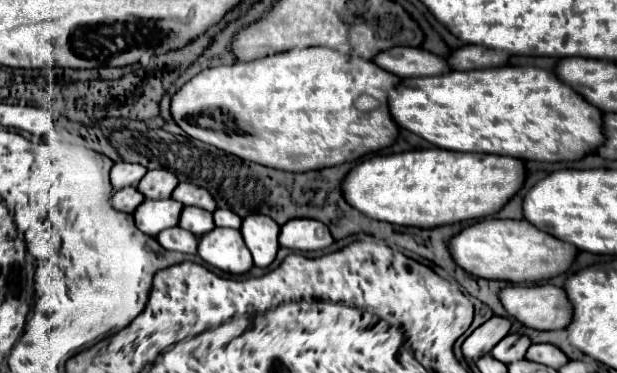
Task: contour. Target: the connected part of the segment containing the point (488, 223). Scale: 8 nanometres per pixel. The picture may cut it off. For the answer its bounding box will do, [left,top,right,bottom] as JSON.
[449,218,579,284]

